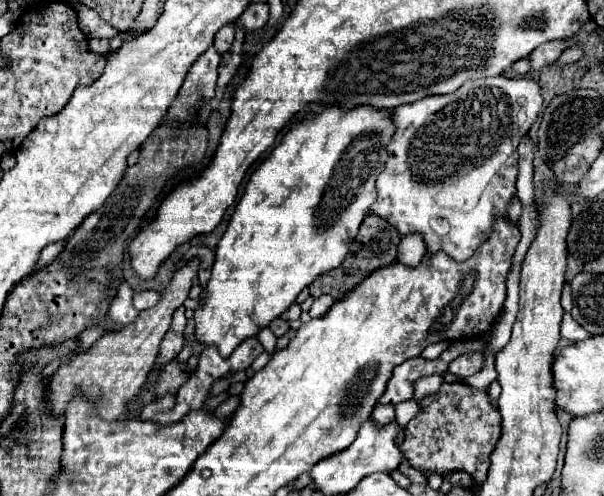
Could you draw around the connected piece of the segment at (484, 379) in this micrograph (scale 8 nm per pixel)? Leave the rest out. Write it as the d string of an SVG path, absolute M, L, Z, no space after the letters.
M485 354L485 364L483 364L483 370L479 370L477 374L465 378L463 382L471 388L477 388L477 390L487 390L489 384L497 378L497 372L495 372L495 366L493 366L493 356L491 354Z

